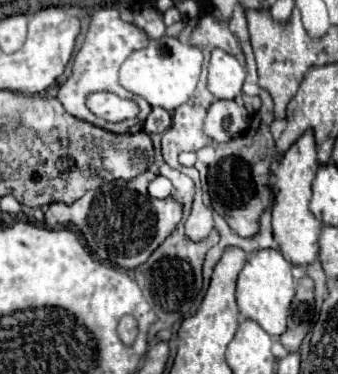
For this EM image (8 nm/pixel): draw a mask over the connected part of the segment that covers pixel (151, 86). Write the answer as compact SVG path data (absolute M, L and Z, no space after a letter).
M161 37L125 59L125 63L121 65L119 83L127 91L143 97L151 107L163 107L165 111L173 113L193 95L201 75L201 63L203 53L197 47L185 45L173 37Z

